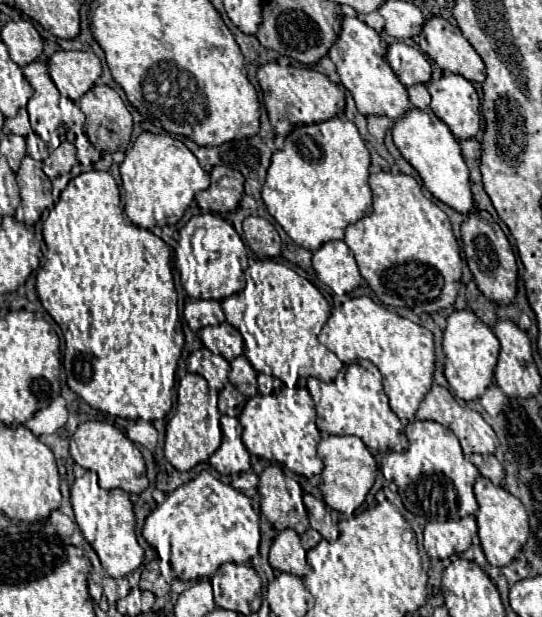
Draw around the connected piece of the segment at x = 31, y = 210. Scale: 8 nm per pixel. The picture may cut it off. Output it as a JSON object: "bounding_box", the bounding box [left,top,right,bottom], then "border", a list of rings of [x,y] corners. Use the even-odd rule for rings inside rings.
{"bounding_box":[15,157,53,227],"border":[[[25,157],[17,171],[21,203],[16,209],[15,218],[27,227],[33,227],[41,219],[43,211],[53,205],[51,181],[41,167],[41,161]]]}

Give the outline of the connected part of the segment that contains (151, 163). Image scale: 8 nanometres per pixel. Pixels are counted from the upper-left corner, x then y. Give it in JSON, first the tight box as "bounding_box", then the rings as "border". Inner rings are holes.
{"bounding_box":[119,133,210,229],"border":[[[141,133],[119,169],[125,191],[125,215],[133,225],[143,229],[175,225],[191,205],[193,197],[210,186],[209,173],[203,171],[197,157],[171,135]]]}

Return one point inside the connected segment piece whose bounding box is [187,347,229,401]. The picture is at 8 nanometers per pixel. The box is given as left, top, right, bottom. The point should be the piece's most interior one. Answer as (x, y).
(214, 368)

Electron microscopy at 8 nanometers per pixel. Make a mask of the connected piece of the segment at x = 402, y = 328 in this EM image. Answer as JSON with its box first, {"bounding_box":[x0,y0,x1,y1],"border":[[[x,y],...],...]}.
{"bounding_box":[319,297,437,423],"border":[[[357,297],[333,309],[329,321],[319,333],[319,341],[343,363],[351,363],[355,359],[371,361],[383,375],[383,387],[393,413],[403,423],[415,419],[417,407],[431,389],[435,373],[437,359],[431,331],[405,317],[399,317],[393,311],[387,311],[385,307],[373,303],[369,297]]]}

